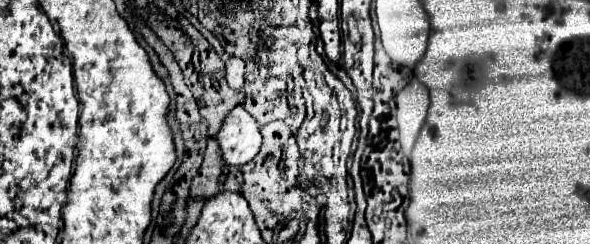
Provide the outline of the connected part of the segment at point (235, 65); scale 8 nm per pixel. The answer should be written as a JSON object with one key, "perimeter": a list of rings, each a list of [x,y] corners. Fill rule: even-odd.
{"perimeter":[[[229,56],[225,58],[225,68],[227,68],[227,84],[233,86],[235,90],[241,90],[245,84],[245,60]]]}

